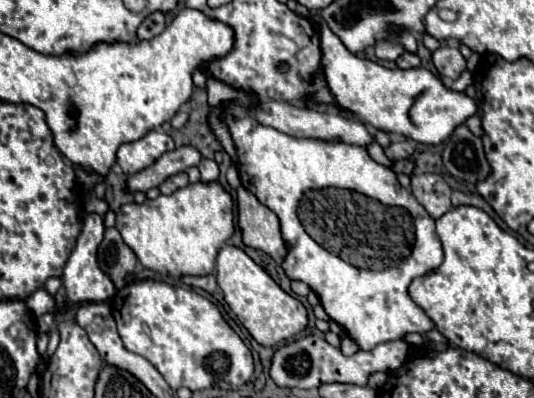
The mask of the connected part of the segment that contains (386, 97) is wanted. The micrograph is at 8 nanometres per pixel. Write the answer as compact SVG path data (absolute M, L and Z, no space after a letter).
M321 25L321 53L319 73L325 77L333 95L333 105L329 107L349 111L379 131L411 137L413 141L425 145L437 145L477 111L477 103L471 97L447 89L431 71L423 67L387 71L387 67L381 67L369 59L359 59L349 53L339 37L325 29L325 25Z

